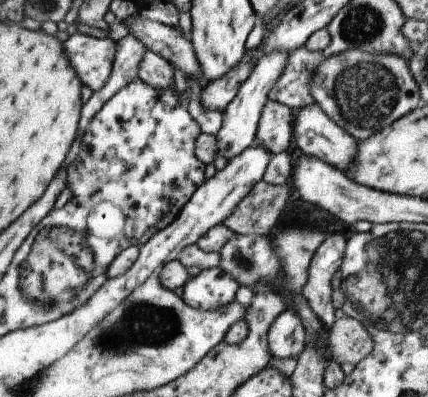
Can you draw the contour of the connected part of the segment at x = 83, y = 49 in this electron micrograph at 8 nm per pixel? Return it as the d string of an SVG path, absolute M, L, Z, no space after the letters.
M115 28L114 34L107 38L94 38L78 33L65 36L64 54L70 66L76 70L82 83L94 92L100 90L110 78L120 34Z

